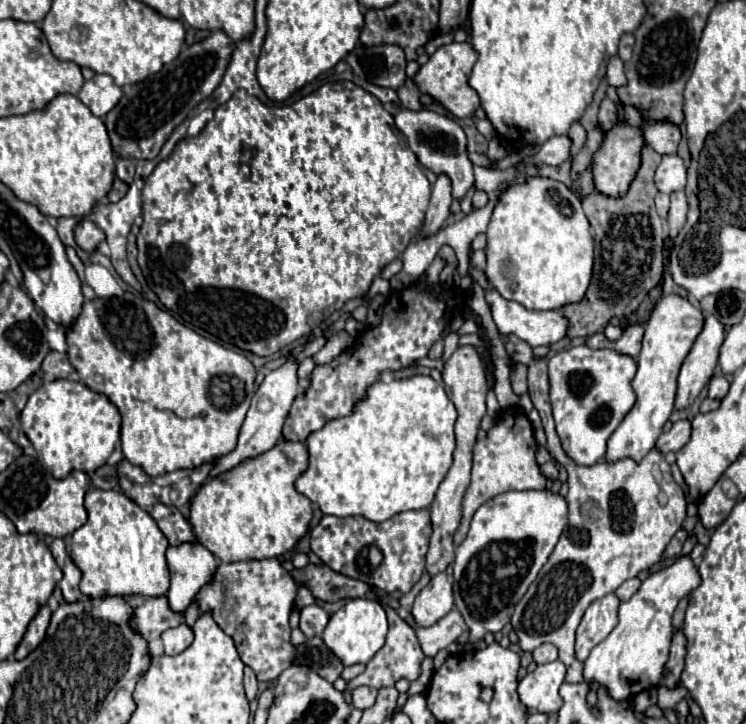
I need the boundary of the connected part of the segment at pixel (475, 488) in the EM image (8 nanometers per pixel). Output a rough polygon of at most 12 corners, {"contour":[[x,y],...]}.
{"contour":[[521,407],[473,445],[471,483],[453,543],[489,499],[545,489]]}

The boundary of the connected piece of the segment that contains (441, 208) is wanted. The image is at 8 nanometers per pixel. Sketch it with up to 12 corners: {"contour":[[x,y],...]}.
{"contour":[[439,175],[419,239],[431,237],[449,217],[451,181]]}

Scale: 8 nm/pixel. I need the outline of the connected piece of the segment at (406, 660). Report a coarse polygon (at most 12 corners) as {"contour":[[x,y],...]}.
{"contour":[[385,607],[385,645],[347,683],[343,697],[361,685],[375,689],[397,679],[415,681],[425,659],[413,627]]}

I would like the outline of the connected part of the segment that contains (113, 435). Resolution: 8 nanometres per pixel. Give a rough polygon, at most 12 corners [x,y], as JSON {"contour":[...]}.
{"contour":[[43,383],[21,411],[55,479],[93,473],[121,415],[87,385]]}

